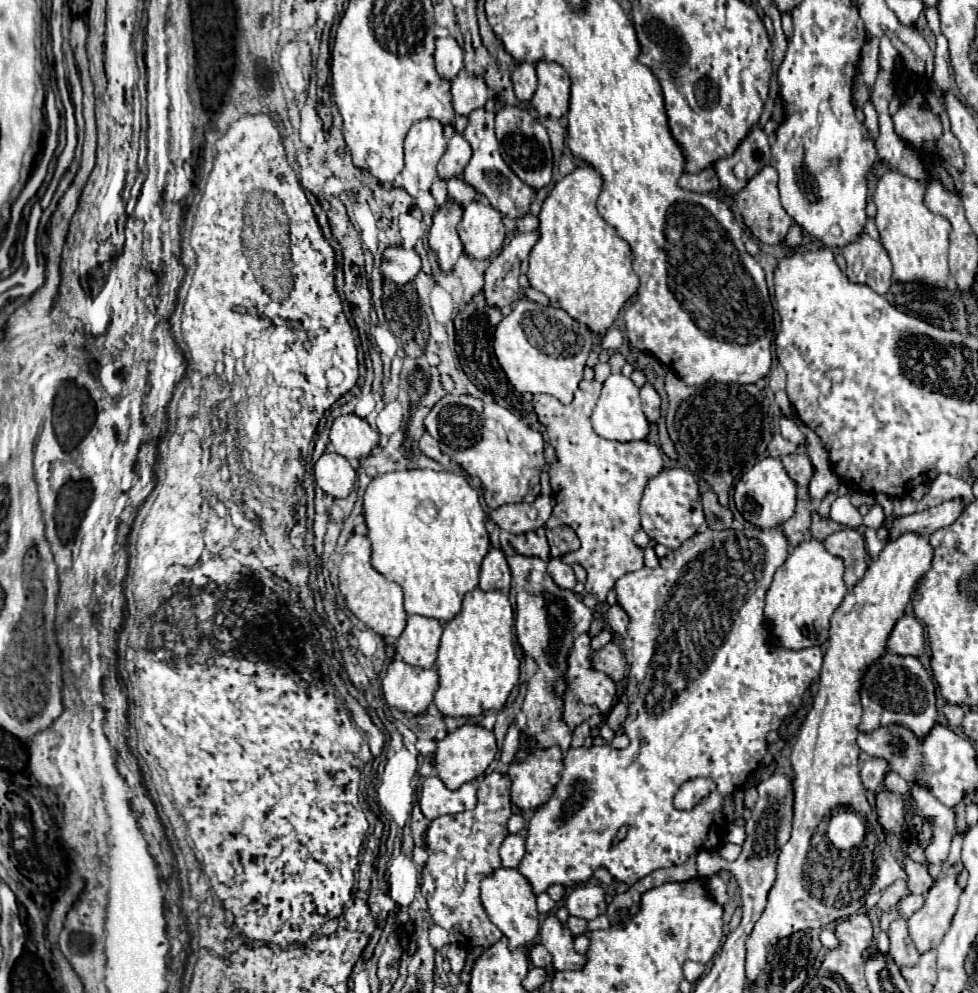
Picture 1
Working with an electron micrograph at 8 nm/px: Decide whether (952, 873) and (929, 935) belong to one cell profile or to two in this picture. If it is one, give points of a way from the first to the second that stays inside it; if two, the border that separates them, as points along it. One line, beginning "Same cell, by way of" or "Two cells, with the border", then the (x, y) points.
Same cell, by way of (948, 906)

